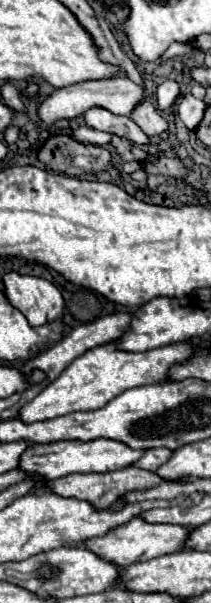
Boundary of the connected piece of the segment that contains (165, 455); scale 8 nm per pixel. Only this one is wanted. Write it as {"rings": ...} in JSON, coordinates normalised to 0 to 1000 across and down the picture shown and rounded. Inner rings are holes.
{"rings":[[[739,743],[739,746],[692,746],[682,750],[682,756],[654,763],[654,766],[635,766],[626,773],[654,773],[654,776],[673,776],[673,779],[739,779],[749,773],[768,773],[796,760],[806,760],[806,746],[777,746],[777,743]]]}

